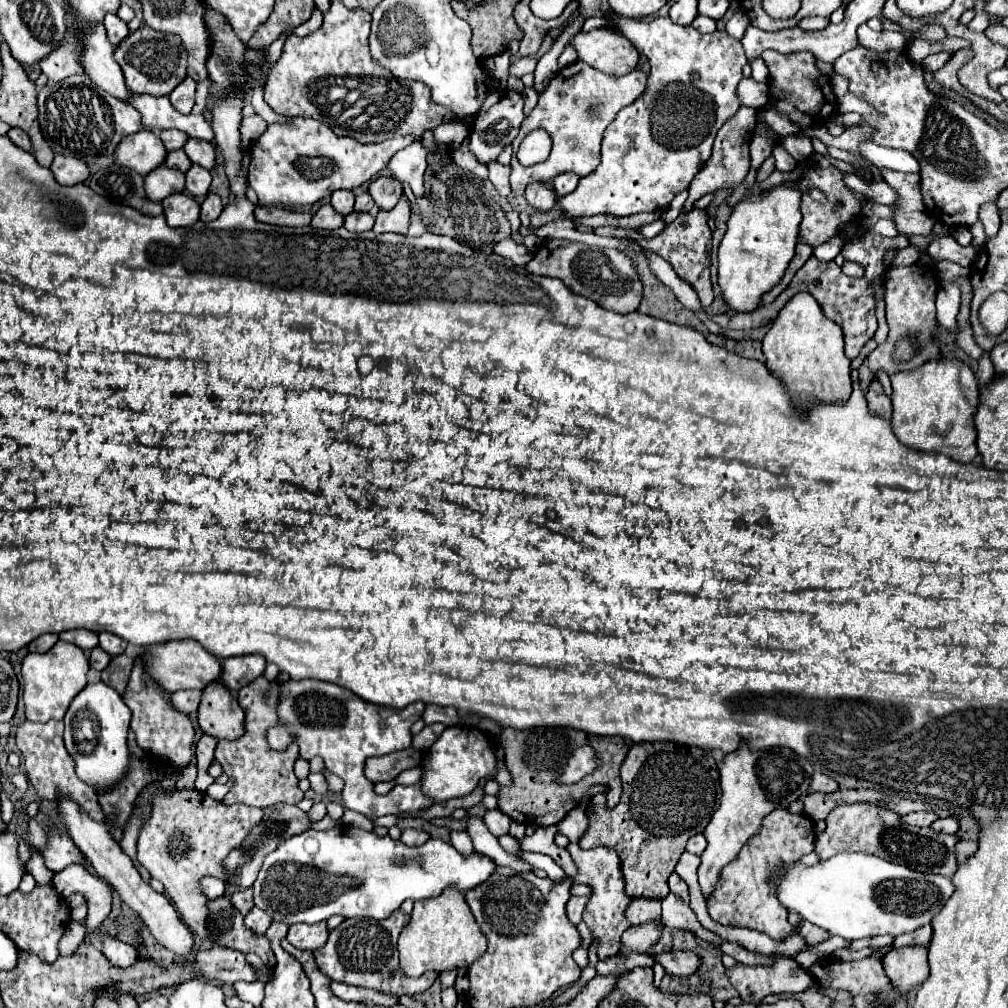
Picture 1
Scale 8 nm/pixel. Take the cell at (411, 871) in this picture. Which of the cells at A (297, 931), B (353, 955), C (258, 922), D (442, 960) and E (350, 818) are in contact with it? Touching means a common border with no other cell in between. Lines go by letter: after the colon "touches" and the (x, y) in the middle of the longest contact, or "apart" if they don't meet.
A: touches (306, 922)
B: touches (372, 918)
C: touches (264, 911)
D: touches (440, 892)
E: touches (357, 827)

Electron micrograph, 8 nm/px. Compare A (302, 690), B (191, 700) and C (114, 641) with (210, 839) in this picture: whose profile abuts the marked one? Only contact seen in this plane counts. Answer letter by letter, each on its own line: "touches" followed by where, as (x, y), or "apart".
A: apart
B: apart
C: apart

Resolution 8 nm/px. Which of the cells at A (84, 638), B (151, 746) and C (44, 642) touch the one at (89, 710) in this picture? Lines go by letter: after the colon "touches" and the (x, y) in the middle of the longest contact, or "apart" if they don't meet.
A: apart
B: touches (129, 708)
C: apart

